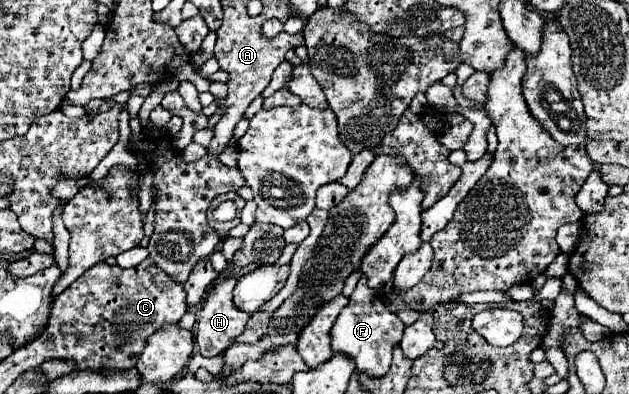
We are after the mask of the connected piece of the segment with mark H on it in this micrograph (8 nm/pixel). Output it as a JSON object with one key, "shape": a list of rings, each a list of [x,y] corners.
{"shape":[[[225,279],[225,281],[219,281],[215,283],[203,305],[201,305],[201,311],[197,313],[197,327],[195,327],[195,341],[197,341],[197,347],[199,347],[199,353],[203,357],[215,357],[219,353],[223,353],[229,345],[235,343],[235,337],[241,335],[245,331],[245,325],[249,321],[249,313],[243,313],[239,311],[233,301],[231,301],[231,291],[235,287],[237,279]]]}

